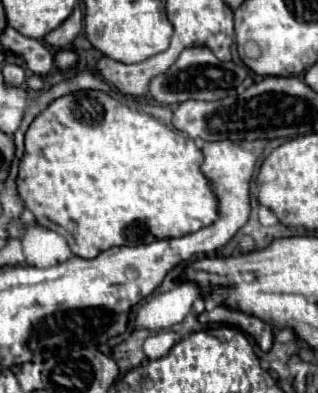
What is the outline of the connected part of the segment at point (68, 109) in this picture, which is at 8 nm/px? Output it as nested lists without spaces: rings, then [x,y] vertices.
[[[79,90],[55,98],[27,128],[17,190],[37,224],[65,236],[75,256],[95,258],[113,246],[179,238],[213,224],[217,220],[217,198],[199,170],[201,162],[201,150],[185,134],[149,114],[131,110],[107,92]]]

